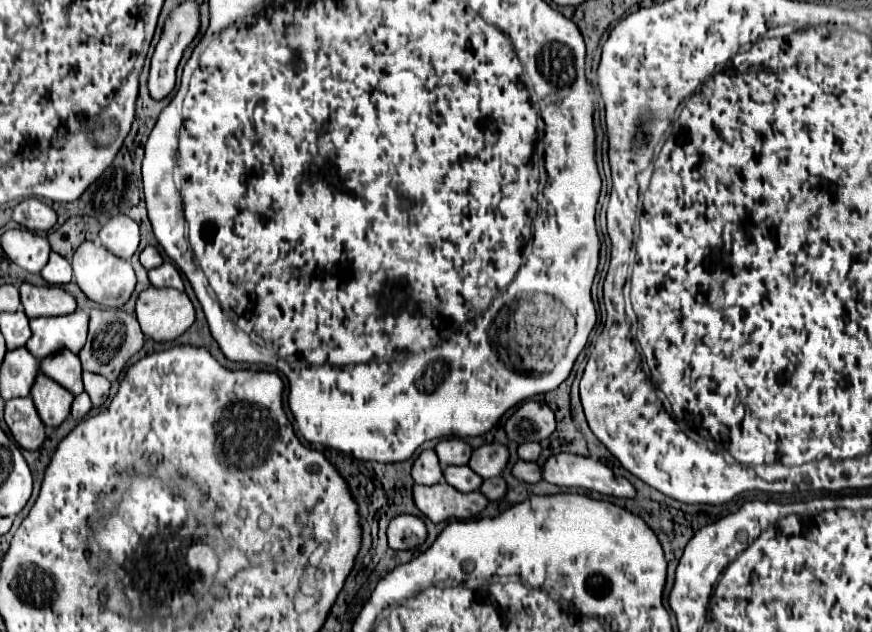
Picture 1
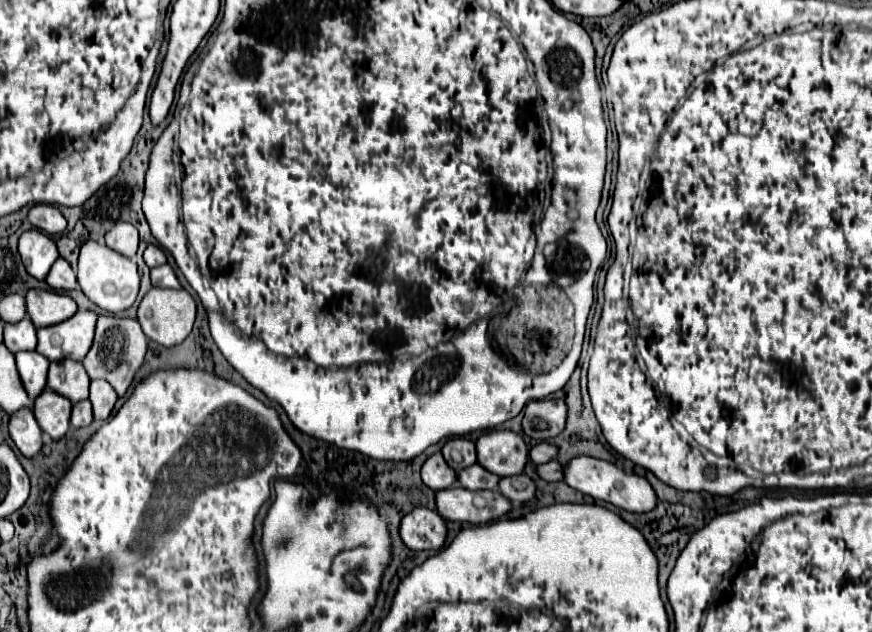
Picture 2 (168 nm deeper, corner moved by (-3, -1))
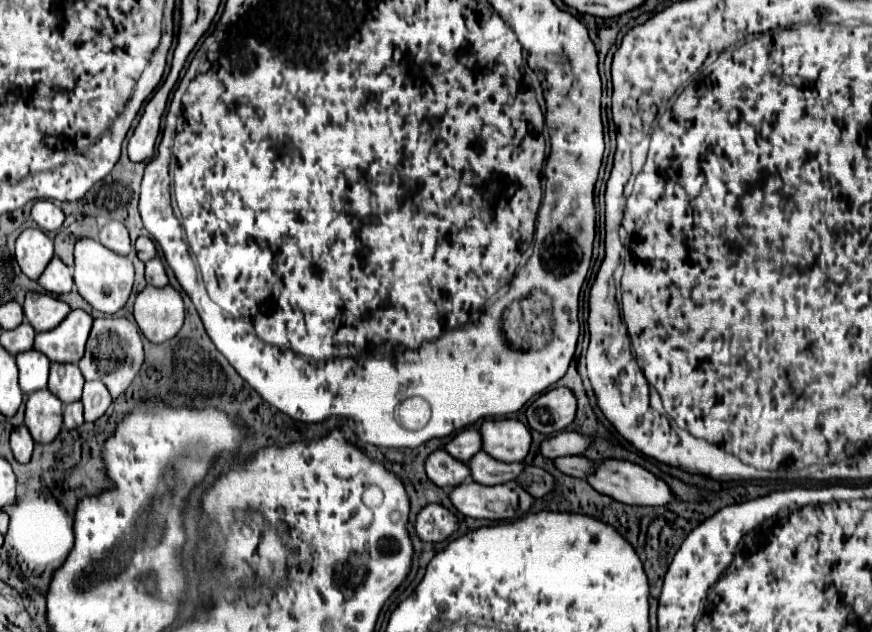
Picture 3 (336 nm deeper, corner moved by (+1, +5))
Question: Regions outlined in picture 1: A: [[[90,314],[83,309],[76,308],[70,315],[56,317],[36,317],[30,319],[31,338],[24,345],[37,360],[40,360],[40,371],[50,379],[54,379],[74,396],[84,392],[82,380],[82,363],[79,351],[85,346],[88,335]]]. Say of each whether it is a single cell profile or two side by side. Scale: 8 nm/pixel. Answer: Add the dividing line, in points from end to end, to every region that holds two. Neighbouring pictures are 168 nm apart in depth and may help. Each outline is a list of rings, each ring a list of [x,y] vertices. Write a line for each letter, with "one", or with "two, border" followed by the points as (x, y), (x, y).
A: two, border (77, 354), (68, 348), (63, 348), (39, 359)

